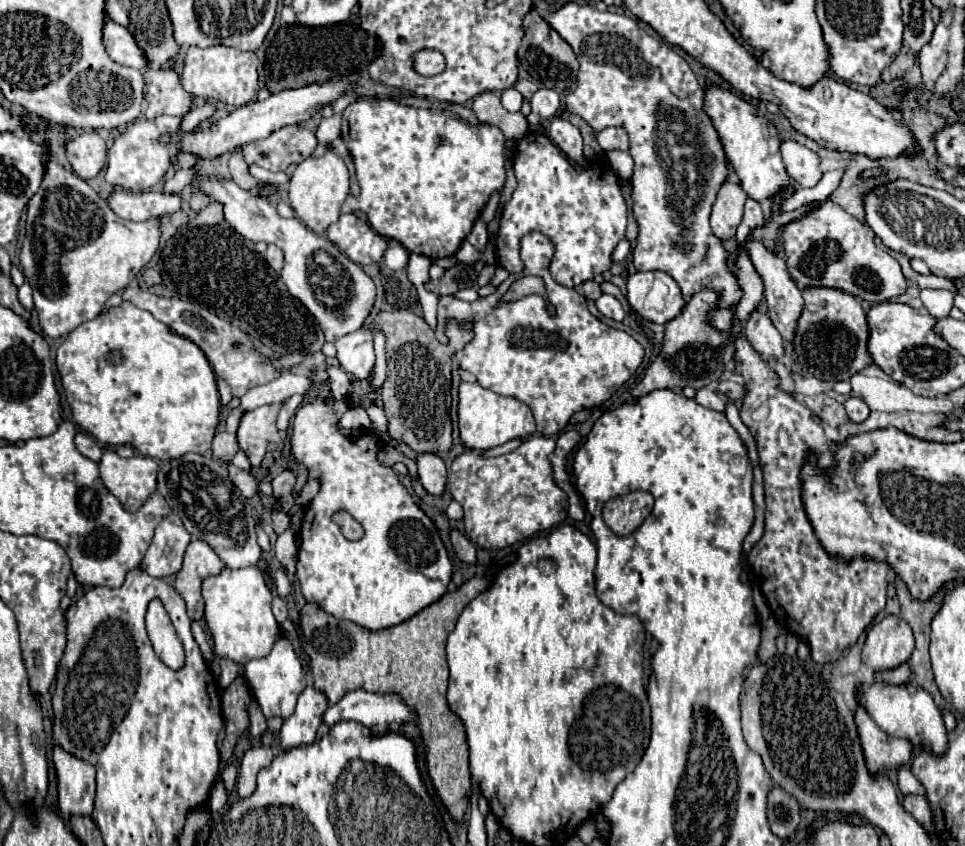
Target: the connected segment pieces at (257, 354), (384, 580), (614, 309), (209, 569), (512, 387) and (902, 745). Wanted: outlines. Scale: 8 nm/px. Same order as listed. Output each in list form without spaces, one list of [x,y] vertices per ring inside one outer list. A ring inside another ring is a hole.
[[[128,286],[122,290],[122,300],[128,300],[132,304],[136,304],[142,310],[148,310],[156,320],[164,322],[172,332],[192,340],[208,358],[212,370],[216,372],[218,378],[222,378],[230,388],[232,394],[236,398],[242,398],[248,390],[268,384],[272,380],[276,380],[282,372],[272,364],[272,358],[262,354],[260,350],[256,350],[254,342],[248,338],[246,332],[242,332],[240,328],[232,326],[230,322],[214,316],[214,312],[202,308],[200,304],[190,304],[184,302],[180,298],[162,298],[162,296],[154,296],[148,290],[142,290],[138,286]]]
[[[310,398],[302,408],[298,408],[294,416],[292,456],[298,464],[308,468],[310,478],[322,478],[320,492],[308,504],[304,514],[296,576],[302,596],[308,602],[318,602],[328,614],[350,620],[362,628],[382,630],[396,626],[400,618],[404,620],[404,614],[416,614],[416,610],[438,602],[446,594],[446,588],[452,580],[452,564],[430,518],[414,504],[406,488],[396,478],[394,470],[378,464],[376,454],[380,450],[380,440],[374,434],[346,438],[336,430],[336,422],[346,410],[346,400],[332,400],[332,404],[328,404],[324,398]],[[336,512],[348,512],[354,520],[358,520],[364,526],[364,538],[358,542],[348,542],[342,536],[340,526],[332,520]]]
[[[602,294],[598,300],[596,300],[596,308],[600,310],[600,314],[604,314],[606,318],[612,318],[616,322],[622,322],[624,316],[626,316],[626,310],[624,306],[618,302],[618,298],[610,296],[610,294]]]
[[[194,540],[184,556],[184,566],[176,574],[174,588],[186,600],[188,616],[192,620],[204,618],[204,600],[202,600],[202,580],[222,572],[226,566],[218,560],[218,554],[204,540]]]
[[[528,232],[520,240],[524,270],[510,274],[494,294],[476,302],[442,296],[438,302],[438,326],[434,330],[438,342],[448,344],[448,338],[444,336],[446,318],[474,320],[472,342],[454,354],[458,364],[472,372],[482,388],[526,402],[534,412],[542,436],[558,436],[574,412],[606,402],[636,372],[644,358],[642,346],[630,334],[602,324],[590,314],[582,294],[574,288],[560,286],[552,278],[552,256],[554,242],[542,232]],[[530,274],[540,276],[546,282],[546,296],[532,294],[502,304],[500,296],[510,288],[510,284]],[[548,304],[554,306],[554,314],[548,312]],[[490,314],[496,318],[496,326],[486,322],[486,316]]]
[[[858,706],[856,710],[856,724],[870,772],[888,770],[892,766],[900,768],[912,758],[910,740],[892,738],[886,732],[882,732],[862,706]]]

